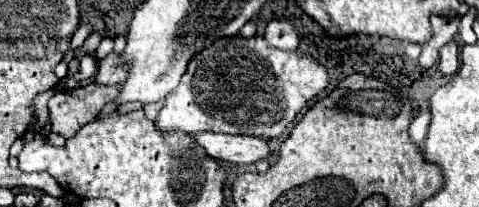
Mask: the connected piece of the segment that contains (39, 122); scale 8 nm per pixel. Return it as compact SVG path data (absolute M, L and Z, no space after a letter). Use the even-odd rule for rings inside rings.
M55 86L55 88L49 88L47 92L41 92L41 94L37 96L37 100L35 100L35 120L33 120L33 124L31 124L31 130L35 130L35 128L43 128L43 126L47 124L47 120L49 120L47 102L49 102L49 98L55 96L57 92L59 92L59 88Z

